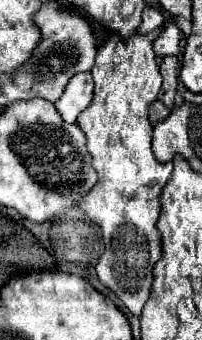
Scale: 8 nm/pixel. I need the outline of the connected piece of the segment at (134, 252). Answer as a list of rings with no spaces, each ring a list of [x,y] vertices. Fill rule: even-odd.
[[[156,28],[148,34],[134,34],[128,38],[122,38],[118,34],[112,34],[96,54],[96,64],[92,68],[94,78],[94,100],[92,104],[78,116],[78,126],[86,132],[88,138],[88,150],[94,158],[94,168],[98,172],[96,186],[84,196],[80,208],[102,228],[104,238],[104,254],[100,256],[96,264],[98,280],[106,288],[118,288],[118,296],[124,302],[124,306],[140,316],[148,296],[150,296],[150,284],[152,284],[152,268],[160,260],[160,236],[156,230],[156,220],[160,216],[160,194],[166,182],[172,176],[172,162],[158,162],[152,154],[152,126],[148,122],[148,106],[156,100],[158,90],[162,86],[162,76],[158,72],[156,54],[152,50],[152,42],[160,36],[162,28]]]

